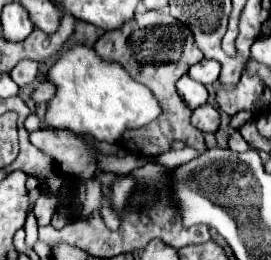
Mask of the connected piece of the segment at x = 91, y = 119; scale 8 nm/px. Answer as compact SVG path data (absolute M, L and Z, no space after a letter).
M76 44L70 50L62 52L62 56L48 68L48 80L56 86L56 94L46 108L46 126L50 128L68 128L76 134L92 134L96 140L104 140L114 144L124 130L142 128L160 116L160 106L154 94L140 82L136 82L120 62L104 62L92 48L84 44Z

